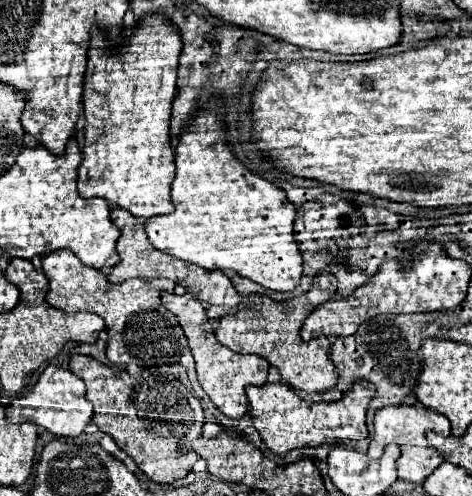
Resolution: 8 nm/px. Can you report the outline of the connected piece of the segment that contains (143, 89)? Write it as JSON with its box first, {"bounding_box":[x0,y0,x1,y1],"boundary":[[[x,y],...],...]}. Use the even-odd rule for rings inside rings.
{"bounding_box":[77,16,183,220],"boundary":[[[151,16],[141,20],[141,26],[137,24],[133,34],[123,40],[123,46],[117,50],[121,56],[109,54],[111,52],[109,46],[111,44],[105,42],[101,32],[93,30],[89,62],[83,82],[85,150],[83,150],[83,162],[79,166],[77,190],[83,198],[91,196],[105,198],[109,204],[115,204],[143,220],[149,220],[157,214],[171,214],[175,208],[171,202],[171,182],[175,178],[175,162],[169,138],[169,118],[177,90],[177,64],[183,46],[181,36],[165,18]],[[97,94],[105,94],[105,100],[97,100]]]}

